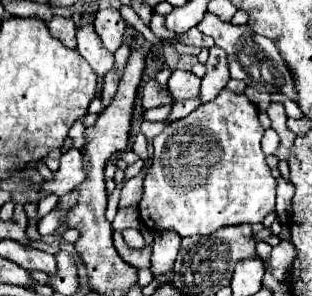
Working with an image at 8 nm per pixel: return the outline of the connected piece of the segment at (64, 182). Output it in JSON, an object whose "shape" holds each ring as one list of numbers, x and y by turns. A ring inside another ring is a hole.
{"shape":[[70,149,60,157,60,169,54,173,54,181,44,181,42,189,46,191,46,195,54,193,62,197,76,185,80,185,84,179,86,171,84,171,82,149]]}

